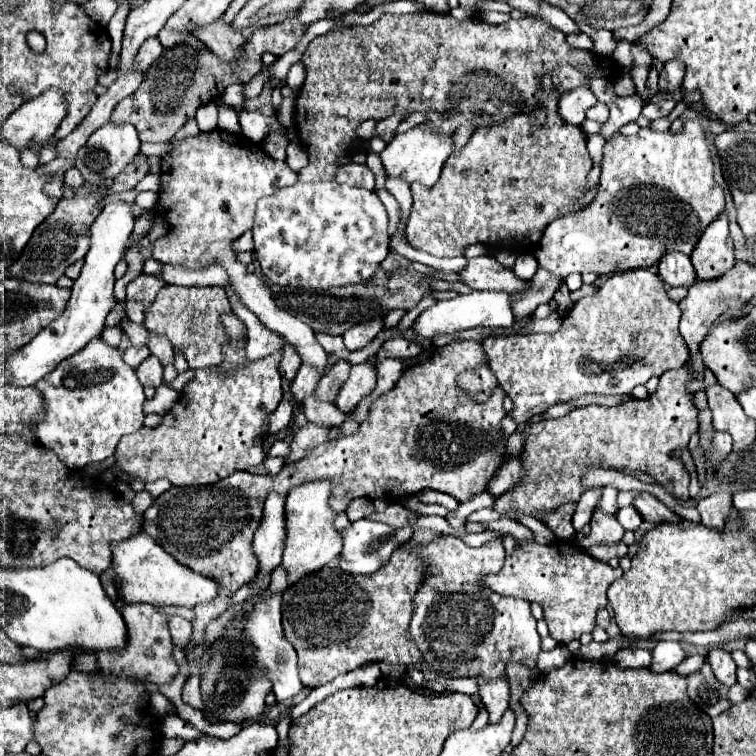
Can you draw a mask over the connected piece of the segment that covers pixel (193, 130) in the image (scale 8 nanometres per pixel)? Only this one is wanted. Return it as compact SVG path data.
M191 118L187 121L187 123L175 134L173 139L175 141L182 140L187 136L196 136L199 134L200 130L198 128L197 122L195 118Z

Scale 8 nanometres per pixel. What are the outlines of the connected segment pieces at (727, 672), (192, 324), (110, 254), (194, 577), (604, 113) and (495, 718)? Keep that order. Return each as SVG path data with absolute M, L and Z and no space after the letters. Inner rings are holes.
M715 648L715 650L709 650L709 664L713 668L713 674L715 678L725 684L727 688L731 688L733 684L737 684L737 678L735 678L735 662L733 658L729 656L729 652L725 652L723 648Z
M166 285L157 293L153 304L145 312L145 328L153 334L165 336L173 344L173 348L185 356L189 368L211 368L223 362L223 344L229 344L225 328L221 324L221 316L225 314L233 314L225 288Z
M111 202L101 210L97 220L89 228L89 252L85 256L83 270L73 284L73 294L65 312L57 320L53 320L51 326L43 328L43 332L39 332L29 344L11 352L3 362L3 366L11 374L13 386L33 386L37 380L47 376L61 360L83 350L89 340L93 340L103 332L105 316L115 306L113 270L115 264L125 254L125 242L133 230L133 224L135 224L135 214L131 204L127 202Z
M145 532L111 544L113 568L117 574L117 588L121 590L123 602L147 602L153 606L185 606L195 608L197 604L211 602L219 594L219 582L203 574L191 572L187 566L179 564L171 554L167 554L151 536Z
M599 102L597 106L591 108L591 112L587 112L587 118L589 118L589 120L595 120L595 122L599 122L599 124L603 124L603 122L607 122L607 118L609 118L609 108Z
M505 678L501 680L481 680L481 700L489 712L489 724L497 724L505 710L509 708L509 684Z

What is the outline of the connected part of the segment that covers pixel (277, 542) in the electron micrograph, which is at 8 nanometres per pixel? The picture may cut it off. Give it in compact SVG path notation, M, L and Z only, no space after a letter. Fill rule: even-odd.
M271 492L265 500L265 510L259 522L259 528L253 534L253 554L259 560L259 572L255 580L263 580L265 574L275 570L281 564L285 528L283 528L283 510L285 496Z

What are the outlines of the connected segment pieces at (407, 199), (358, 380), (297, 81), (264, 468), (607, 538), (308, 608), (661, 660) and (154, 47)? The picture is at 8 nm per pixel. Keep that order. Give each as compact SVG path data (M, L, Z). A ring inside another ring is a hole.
M387 178L387 184L385 188L395 196L395 200L401 204L401 210L403 210L403 218L407 220L409 218L409 210L411 210L411 190L409 190L409 184L399 180L399 178Z
M363 362L351 368L351 376L349 380L343 384L339 398L335 402L335 406L349 414L357 408L357 404L375 388L375 366L373 362Z
M295 62L289 70L289 76L287 76L287 86L293 90L293 92L299 92L299 88L303 86L305 82L305 66L303 62Z
M265 458L263 464L259 464L259 466L255 466L255 468L249 468L249 472L253 472L253 474L269 474L269 476L275 476L275 474L281 472L283 464L285 464L285 458Z
M595 510L593 518L591 518L591 534L587 536L576 534L579 542L577 544L584 550L595 544L617 544L617 542L621 542L623 534L625 534L625 530L617 522L615 516L607 516L601 510Z
M415 530L409 544L391 554L389 562L379 568L375 574L353 576L347 572L315 572L301 578L297 584L283 592L283 628L287 640L295 646L301 664L301 682L303 686L317 688L339 674L347 674L369 662L391 662L391 664L419 664L423 662L421 652L415 648L415 642L409 638L409 620L413 614L413 594L423 582L427 564L411 553L415 545L427 544L439 534L435 530Z
M659 642L651 650L651 656L651 672L669 672L685 658L685 652L679 642Z
M147 38L141 48L139 48L139 64L135 64L135 68L139 68L139 72L145 72L163 52L163 46L159 44L157 38Z

